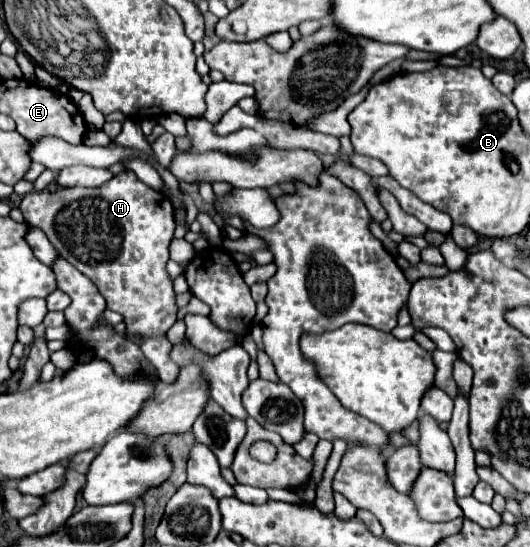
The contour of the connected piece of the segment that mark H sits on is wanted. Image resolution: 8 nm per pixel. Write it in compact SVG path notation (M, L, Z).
M126 169L124 173L114 175L112 181L108 181L108 183L104 183L104 185L100 185L100 187L56 187L56 185L50 185L50 187L46 187L46 189L42 189L42 191L32 191L32 193L24 195L24 199L22 199L22 203L20 203L20 211L24 213L24 221L26 221L28 225L34 225L34 227L38 227L38 229L42 229L42 231L46 233L46 237L50 239L50 243L54 245L54 249L58 251L60 257L64 257L66 261L70 261L80 273L84 273L84 275L100 289L100 293L102 293L104 299L106 299L108 309L110 309L110 311L116 311L116 313L120 313L120 315L124 317L126 331L132 333L132 335L142 335L142 337L144 337L144 343L140 345L144 357L154 365L154 369L158 371L158 377L160 377L164 383L174 383L174 381L178 379L178 365L170 359L170 349L172 349L172 345L170 345L170 341L166 339L166 331L176 323L176 311L178 311L176 299L174 299L174 287L172 287L170 277L166 275L168 245L170 245L170 241L172 241L172 237L174 237L174 229L176 229L176 223L174 223L174 207L172 207L170 199L168 199L162 191L154 191L154 189L150 189L148 185L144 185L144 183L134 175L134 171Z

